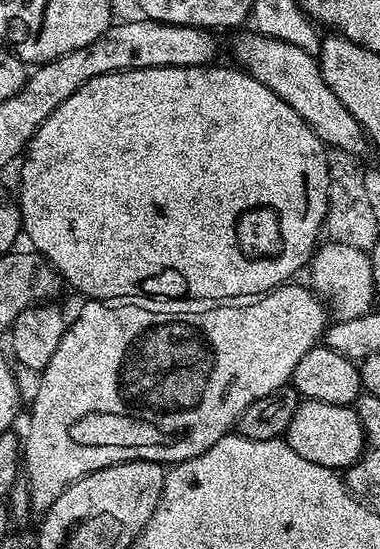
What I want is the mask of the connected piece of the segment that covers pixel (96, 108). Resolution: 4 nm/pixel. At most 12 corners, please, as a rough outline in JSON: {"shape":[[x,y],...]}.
{"shape":[[240,68],[95,76],[20,163],[89,300],[310,265],[327,146]]}

